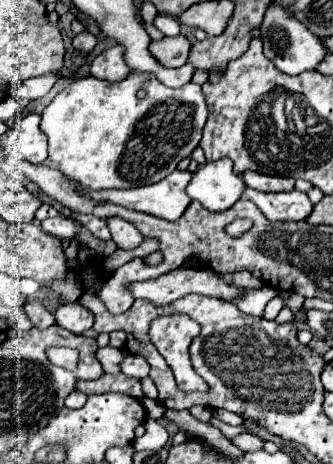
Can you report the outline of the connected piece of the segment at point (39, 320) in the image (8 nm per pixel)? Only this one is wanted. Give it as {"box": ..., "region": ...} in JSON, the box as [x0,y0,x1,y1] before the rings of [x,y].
{"box":[24,300,54,328],"region":[[[28,300],[24,310],[36,328],[48,328],[54,324],[54,314],[40,300]]]}

